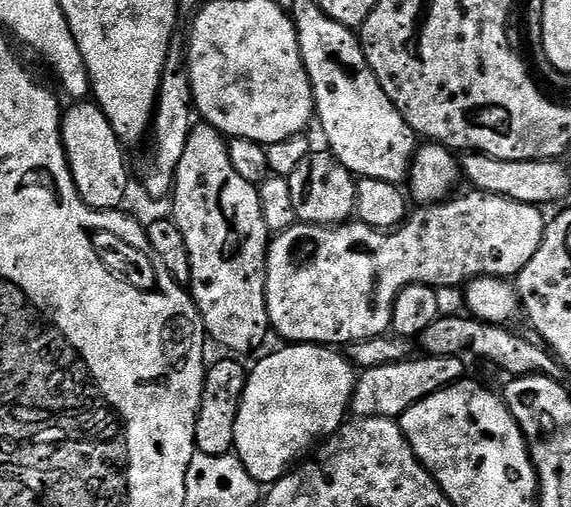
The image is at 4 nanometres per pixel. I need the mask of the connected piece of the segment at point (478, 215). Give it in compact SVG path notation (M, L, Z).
M478 191L454 197L424 204L394 231L358 223L334 227L296 223L284 233L274 234L267 250L267 314L271 329L279 332L287 343L347 347L356 341L382 337L390 330L397 295L405 287L463 287L476 277L511 279L537 255L537 247L543 242L545 220L536 206Z

